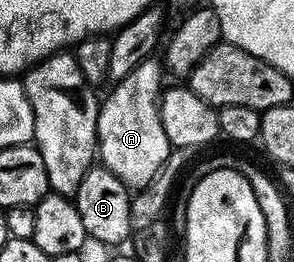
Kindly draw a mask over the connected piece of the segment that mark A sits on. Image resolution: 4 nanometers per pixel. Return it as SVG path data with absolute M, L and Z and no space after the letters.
M154 57L145 59L129 76L118 79L114 83L115 90L111 90L102 99L97 116L97 147L98 161L106 170L113 172L129 188L142 188L147 186L162 171L163 165L169 160L173 149L169 136L165 136L165 124L161 120L159 104L161 95L165 89L163 83L163 74L165 75L165 66L162 61Z

